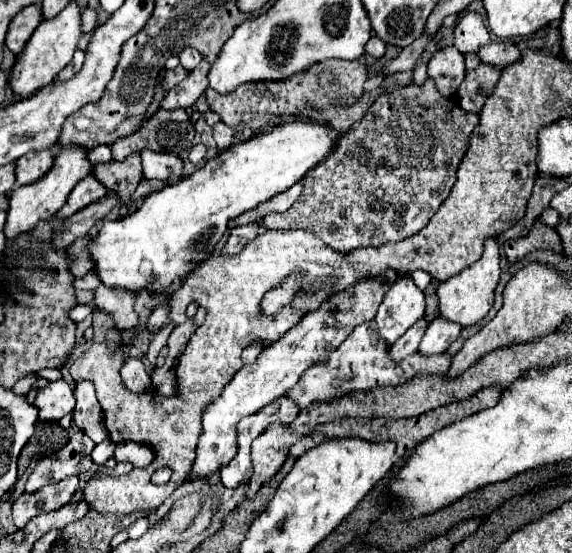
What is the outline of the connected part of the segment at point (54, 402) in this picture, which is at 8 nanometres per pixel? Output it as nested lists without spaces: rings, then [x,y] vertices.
[[[50,381],[46,387],[38,389],[34,407],[38,409],[38,421],[50,423],[60,421],[74,409],[74,393],[66,381]]]

